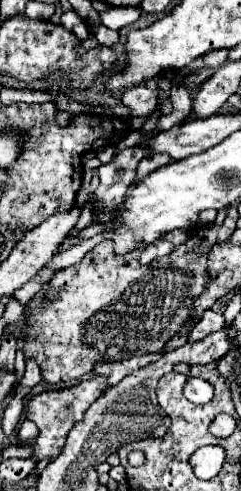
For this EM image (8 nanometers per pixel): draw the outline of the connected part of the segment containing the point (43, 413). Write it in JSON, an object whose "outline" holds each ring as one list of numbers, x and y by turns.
{"outline":[[89,378,73,388,67,388,67,390,49,390,49,392,43,392,35,398,29,400,27,404,27,412,25,412,25,418,27,420,33,420,37,424,37,428,41,430,39,438,33,440,29,446,35,450,35,460,41,460,41,458,57,458,57,454,63,450,65,446,65,438,69,434,69,430,83,418,85,410,103,394,105,390,105,378]]}

